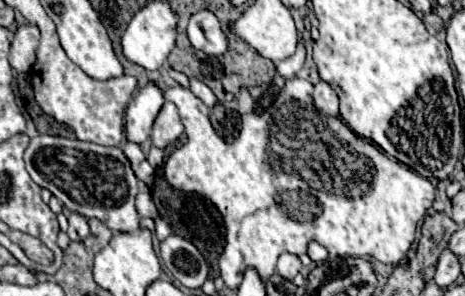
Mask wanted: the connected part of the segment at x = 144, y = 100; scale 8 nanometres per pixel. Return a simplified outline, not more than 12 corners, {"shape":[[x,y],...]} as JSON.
{"shape":[[147,82],[127,106],[125,136],[143,144],[165,102],[163,88]]}

